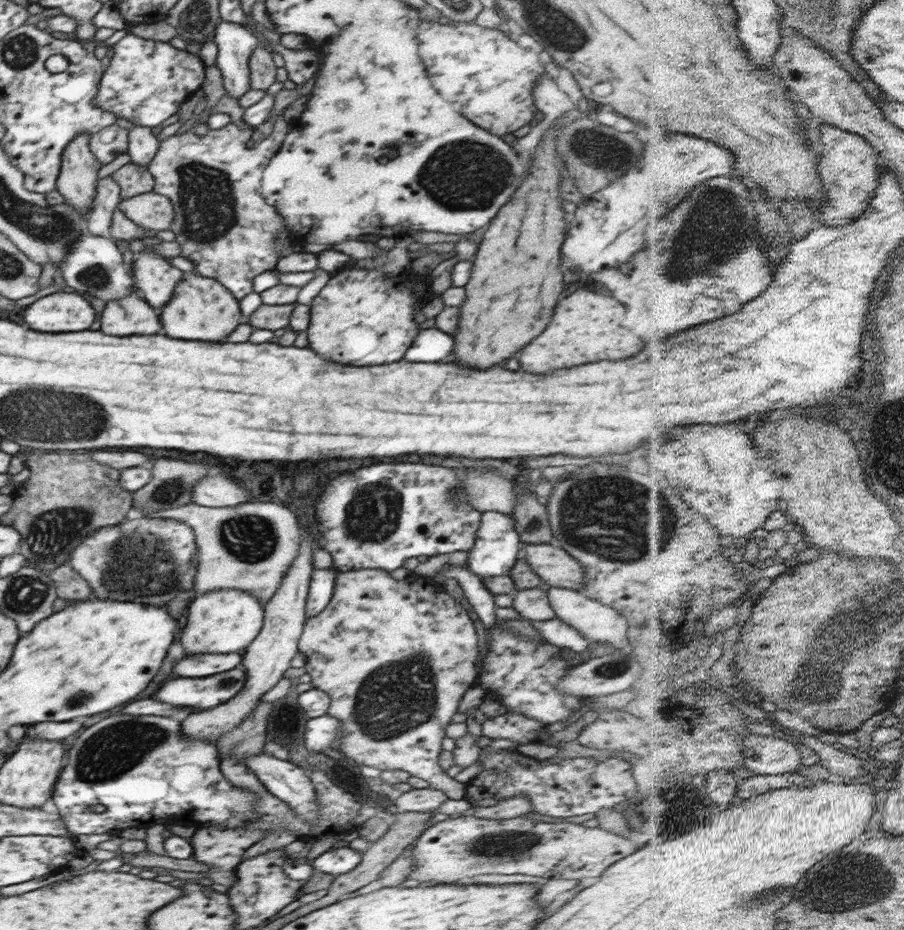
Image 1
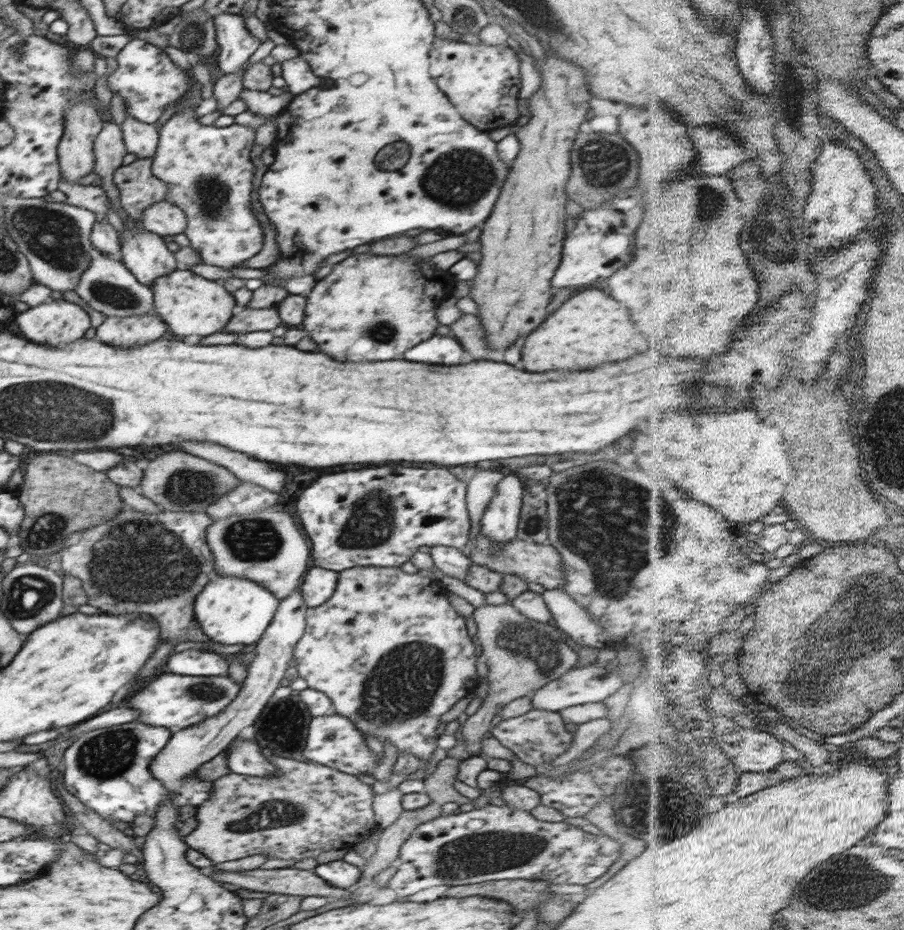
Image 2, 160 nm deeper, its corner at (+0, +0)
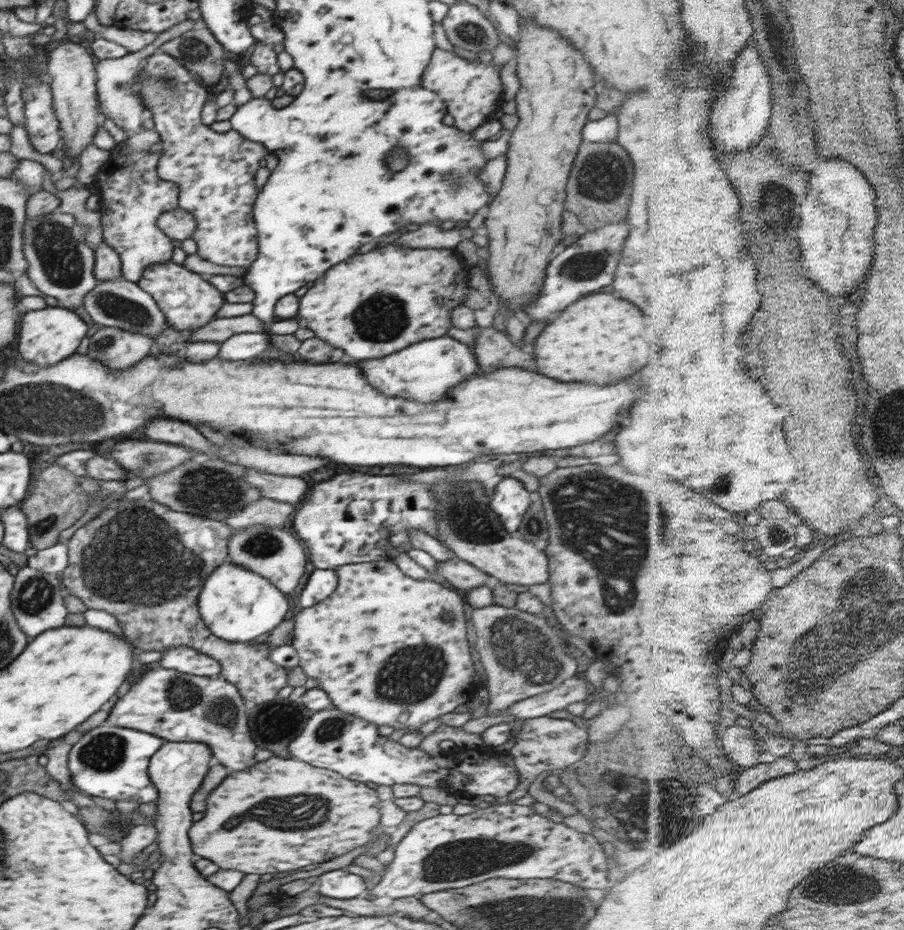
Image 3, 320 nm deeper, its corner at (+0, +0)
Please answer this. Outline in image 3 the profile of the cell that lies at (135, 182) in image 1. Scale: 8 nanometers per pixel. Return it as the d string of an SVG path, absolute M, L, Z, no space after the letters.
M118 146L114 149L95 175L95 180L88 186L92 195L100 196L100 208L106 210L105 215L100 216L103 227L103 240L107 242L119 255L121 260L122 278L137 282L152 265L166 263L172 258L174 244L172 239L166 236L157 225L158 217L163 212L174 210L179 206L179 186L176 183L162 180L157 173L157 161L160 160L161 152L152 153L150 149L130 151L130 148Z

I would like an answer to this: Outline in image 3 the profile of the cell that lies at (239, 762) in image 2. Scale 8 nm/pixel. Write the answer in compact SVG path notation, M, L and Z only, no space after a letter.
M167 668L148 670L148 672L140 674L140 678L132 684L132 688L122 698L118 698L118 702L110 710L105 724L118 728L144 730L148 734L156 734L158 738L166 738L170 742L202 742L210 747L215 762L223 764L228 770L249 769L256 764L255 752L258 750L256 743L252 740L252 730L250 730L250 724L254 722L254 714L252 714L254 707L247 710L236 686L226 680L220 680L220 678L220 676L216 678L193 676Z

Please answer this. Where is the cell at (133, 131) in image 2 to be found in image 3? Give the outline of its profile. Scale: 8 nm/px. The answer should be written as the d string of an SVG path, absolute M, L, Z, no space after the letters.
M188 19L186 22L181 22L180 24L169 28L166 32L160 32L157 40L152 44L148 44L148 46L144 47L144 49L139 52L129 53L121 58L110 58L96 61L95 83L99 100L99 109L102 118L107 116L112 122L114 122L114 124L116 124L116 126L118 126L118 128L122 128L122 130L129 133L128 142L120 145L123 149L125 149L125 147L130 148L130 151L149 149L152 144L156 144L156 142L161 140L161 136L155 131L155 129L143 128L141 125L142 117L144 113L146 113L146 108L140 103L138 97L132 91L132 84L136 82L135 77L139 74L140 68L142 68L142 63L148 56L159 52L161 46L165 42L192 30L196 26L198 26L196 22L192 21L192 19Z

